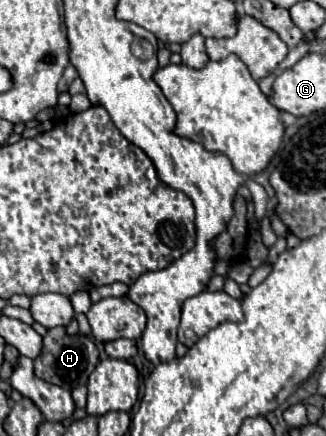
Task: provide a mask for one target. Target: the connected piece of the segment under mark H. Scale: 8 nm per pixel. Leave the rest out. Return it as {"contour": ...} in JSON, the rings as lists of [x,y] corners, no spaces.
{"contour":[[[52,327],[48,329],[48,333],[42,337],[44,339],[44,347],[42,347],[42,353],[34,359],[34,369],[36,369],[36,375],[48,383],[54,383],[54,385],[60,385],[68,391],[76,389],[80,383],[86,385],[88,381],[88,375],[94,371],[96,363],[100,361],[98,357],[98,349],[94,345],[94,341],[82,333],[76,335],[68,335],[66,333],[66,327]]]}

